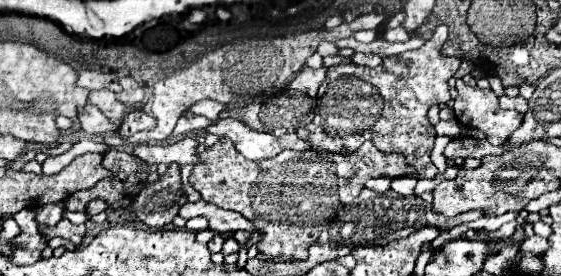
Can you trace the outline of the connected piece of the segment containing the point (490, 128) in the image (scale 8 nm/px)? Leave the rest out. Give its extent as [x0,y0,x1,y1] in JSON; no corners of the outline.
[453,80,523,146]

